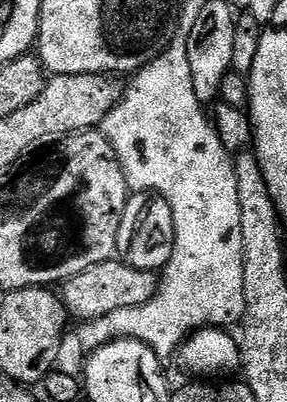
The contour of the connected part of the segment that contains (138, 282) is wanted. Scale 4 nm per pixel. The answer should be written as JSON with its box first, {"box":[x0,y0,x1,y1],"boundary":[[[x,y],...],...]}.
{"box":[61,259,160,323],"boundary":[[[111,259],[87,269],[77,276],[67,279],[61,288],[63,304],[68,315],[80,323],[100,319],[110,312],[120,311],[121,308],[140,307],[158,294],[160,277],[156,271],[135,269],[126,262]]]}

